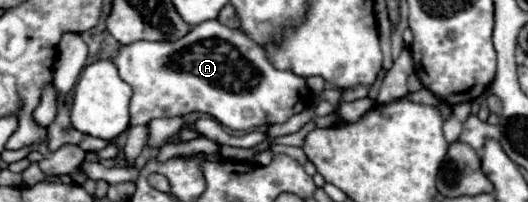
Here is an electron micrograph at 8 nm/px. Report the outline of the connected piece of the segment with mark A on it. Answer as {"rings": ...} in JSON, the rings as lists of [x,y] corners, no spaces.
{"rings":[[[208,20],[208,22],[202,22],[198,26],[194,26],[184,38],[176,40],[176,42],[132,42],[132,44],[124,44],[120,46],[118,54],[112,58],[112,62],[116,64],[118,72],[120,72],[120,78],[124,82],[128,82],[132,86],[132,100],[130,100],[130,126],[146,126],[152,118],[162,118],[162,116],[186,116],[190,112],[202,112],[202,114],[210,114],[212,118],[216,118],[220,124],[232,128],[232,130],[256,130],[256,128],[264,128],[264,126],[272,126],[272,124],[282,124],[286,122],[290,116],[306,110],[310,106],[310,100],[312,100],[312,92],[308,90],[306,86],[306,80],[302,76],[296,76],[292,72],[282,72],[282,70],[276,70],[268,58],[266,58],[266,52],[254,42],[250,40],[242,30],[232,30],[228,26],[222,26],[218,20]]]}

